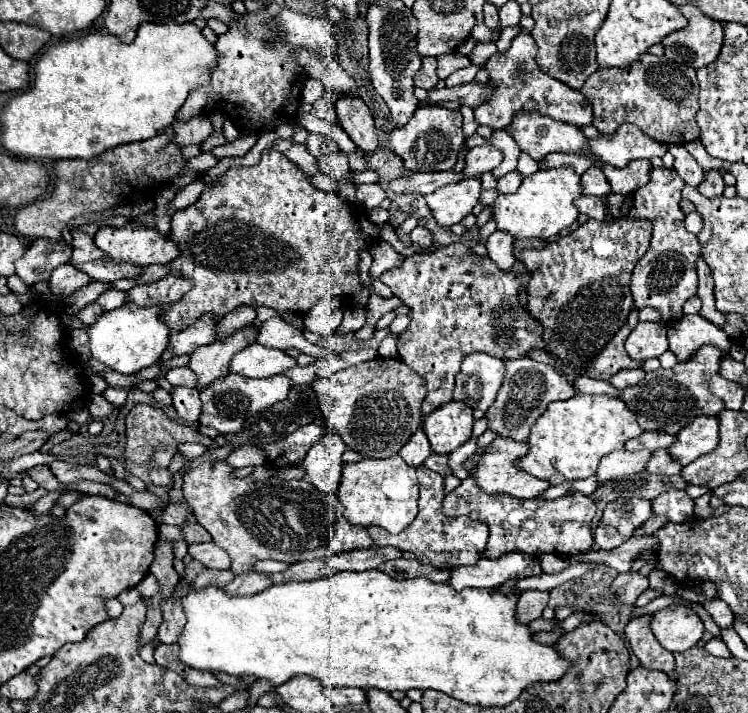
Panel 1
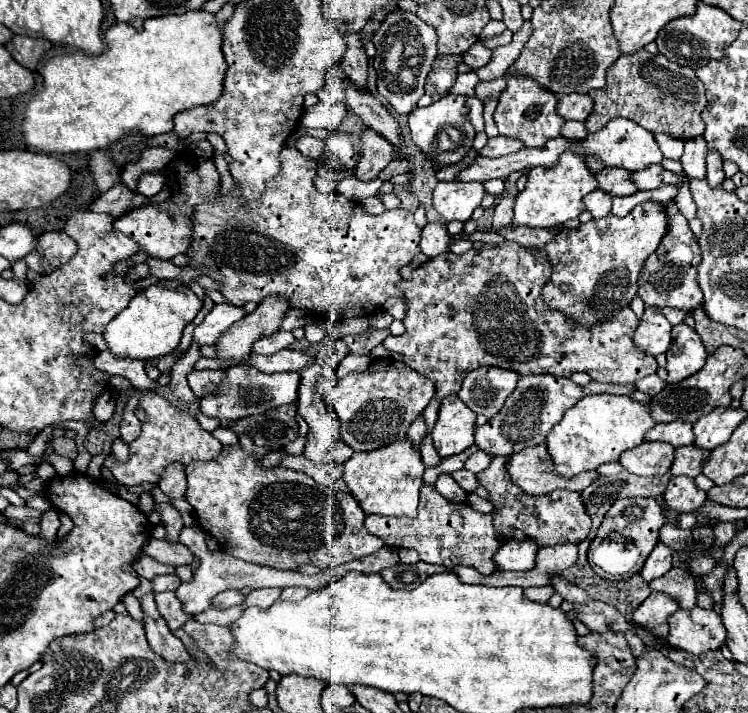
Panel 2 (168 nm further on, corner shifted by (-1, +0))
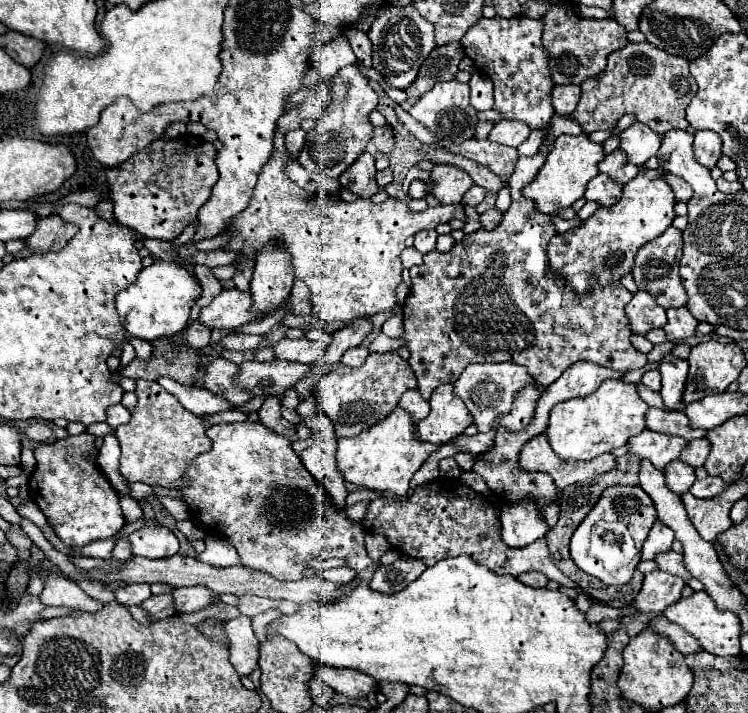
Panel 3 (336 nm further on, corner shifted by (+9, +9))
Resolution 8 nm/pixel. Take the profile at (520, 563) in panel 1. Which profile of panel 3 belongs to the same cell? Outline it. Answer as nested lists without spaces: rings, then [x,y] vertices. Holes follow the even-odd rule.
[[[524,501],[520,505],[506,505],[502,503],[502,541],[508,547],[526,547],[532,541],[546,535],[548,525],[540,517],[536,505],[532,501]]]

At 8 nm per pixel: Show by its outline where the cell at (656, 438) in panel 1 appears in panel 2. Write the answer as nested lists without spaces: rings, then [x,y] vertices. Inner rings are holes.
[[[668,422],[668,424],[656,424],[652,430],[646,434],[646,442],[670,442],[672,446],[680,448],[686,444],[694,444],[694,434],[692,434],[692,424],[690,422]]]

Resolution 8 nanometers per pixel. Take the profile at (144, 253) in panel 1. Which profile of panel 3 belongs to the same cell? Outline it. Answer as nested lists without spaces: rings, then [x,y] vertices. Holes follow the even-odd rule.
[[[184,135],[172,141],[152,141],[150,147],[124,161],[124,165],[108,169],[106,179],[112,189],[116,221],[142,237],[174,241],[186,225],[194,223],[198,209],[208,201],[212,185],[218,181],[214,157],[216,149],[210,141]]]

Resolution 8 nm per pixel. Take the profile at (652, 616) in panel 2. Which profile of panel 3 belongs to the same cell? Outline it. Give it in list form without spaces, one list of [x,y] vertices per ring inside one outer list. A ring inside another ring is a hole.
[[[656,569],[644,577],[644,585],[630,605],[640,613],[662,613],[680,599],[682,587],[684,581],[680,577]]]

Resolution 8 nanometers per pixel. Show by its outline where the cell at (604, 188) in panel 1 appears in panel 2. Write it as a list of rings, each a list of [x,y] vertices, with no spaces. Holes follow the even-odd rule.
[[[604,168],[596,172],[598,188],[612,194],[612,196],[630,196],[636,194],[636,184],[632,182],[632,174],[620,168]]]

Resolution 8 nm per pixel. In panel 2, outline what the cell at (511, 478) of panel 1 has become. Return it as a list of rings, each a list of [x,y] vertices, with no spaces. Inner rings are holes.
[[[544,444],[524,448],[512,454],[508,462],[508,476],[524,492],[534,494],[534,496],[548,494],[556,488],[582,492],[586,486],[598,480],[596,470],[584,472],[572,478],[560,478],[560,474],[552,474],[552,458],[548,458],[548,448]]]

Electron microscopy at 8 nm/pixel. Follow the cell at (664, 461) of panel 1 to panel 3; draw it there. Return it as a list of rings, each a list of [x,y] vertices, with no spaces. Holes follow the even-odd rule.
[[[702,437],[702,439],[688,441],[688,445],[682,449],[678,459],[688,463],[688,465],[692,465],[692,467],[702,467],[706,457],[708,457],[708,453],[710,453],[710,443]]]

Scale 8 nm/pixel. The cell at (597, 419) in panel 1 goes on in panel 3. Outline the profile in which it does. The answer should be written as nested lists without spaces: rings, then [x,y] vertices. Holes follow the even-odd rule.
[[[604,381],[592,395],[562,401],[550,411],[546,437],[560,459],[590,461],[602,453],[626,445],[632,435],[644,431],[648,405],[636,393],[636,385],[624,381]]]

